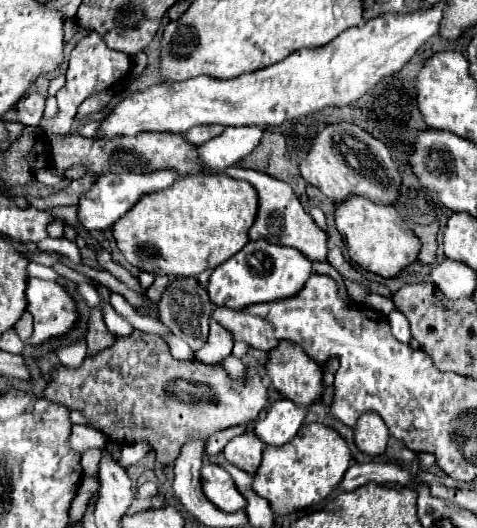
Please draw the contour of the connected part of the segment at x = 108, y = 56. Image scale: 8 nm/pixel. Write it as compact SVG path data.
M90 30L84 38L80 38L80 42L76 44L76 48L70 54L70 66L66 72L66 84L64 88L58 90L56 100L60 106L60 112L54 120L50 122L40 122L42 128L46 130L46 134L68 134L72 130L72 122L76 116L78 106L90 98L92 94L104 92L108 88L112 88L114 84L120 84L122 80L126 80L132 72L132 56L126 56L126 52L118 52L118 50L110 50L106 46L106 42L102 40L102 36L96 30Z

